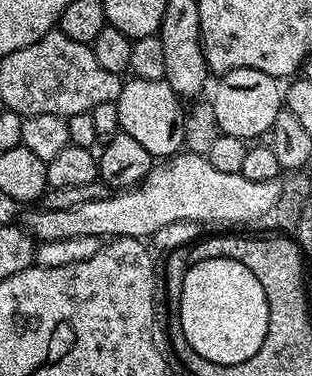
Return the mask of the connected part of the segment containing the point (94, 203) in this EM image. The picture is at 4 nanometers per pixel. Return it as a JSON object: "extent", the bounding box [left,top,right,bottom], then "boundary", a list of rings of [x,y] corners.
{"extent":[21,153,281,243],"boundary":[[[180,153],[164,158],[160,163],[163,163],[160,167],[159,164],[152,166],[136,187],[116,190],[104,199],[81,201],[81,205],[69,209],[24,210],[27,212],[21,220],[22,226],[39,243],[65,241],[65,237],[146,240],[164,225],[173,225],[173,221],[200,225],[251,223],[262,215],[270,216],[281,194],[279,179],[258,183],[239,173],[221,173],[221,169],[213,169],[211,162],[201,155]]]}

